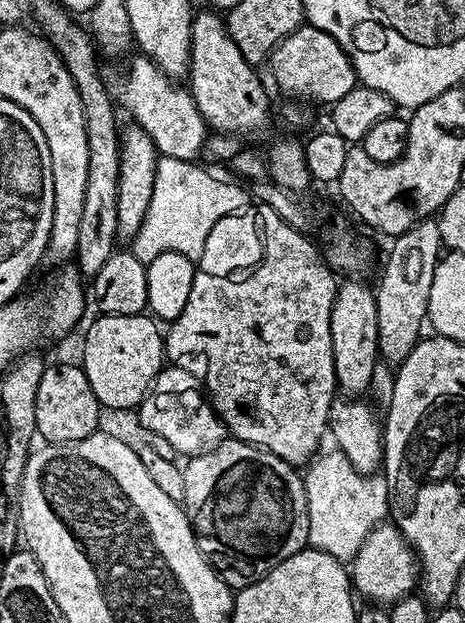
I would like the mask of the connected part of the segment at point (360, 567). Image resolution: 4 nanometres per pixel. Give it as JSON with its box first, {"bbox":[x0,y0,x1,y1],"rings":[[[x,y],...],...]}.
{"bbox":[350,523,418,606],"rings":[[[381,523],[366,535],[365,542],[355,558],[350,562],[350,580],[353,590],[364,597],[369,597],[369,602],[379,603],[381,606],[391,606],[392,602],[400,601],[409,596],[418,585],[418,558],[408,541],[400,534],[399,529],[391,523]]]}

